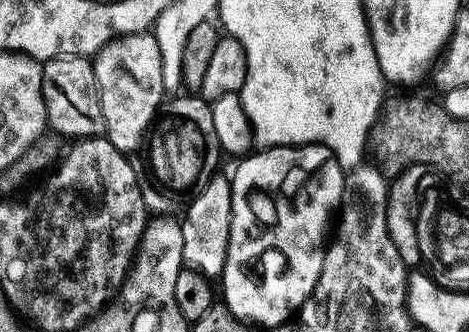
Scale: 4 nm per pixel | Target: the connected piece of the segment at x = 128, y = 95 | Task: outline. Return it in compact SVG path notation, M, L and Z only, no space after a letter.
M153 33L124 34L111 38L107 46L103 46L94 58L98 88L101 92L101 108L104 109L106 124L105 137L117 150L122 153L131 153L141 140L145 139L151 122L157 115L156 108L163 103L162 94L166 92L163 84L163 62L160 60L160 44L156 44Z

